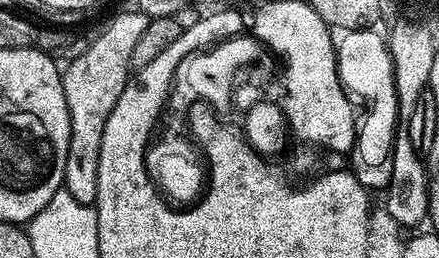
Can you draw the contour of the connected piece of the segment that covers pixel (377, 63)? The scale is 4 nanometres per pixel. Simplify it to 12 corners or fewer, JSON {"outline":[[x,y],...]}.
{"outline":[[330,27],[338,78],[366,94],[350,166],[381,187],[394,165],[398,93],[375,29]]}

